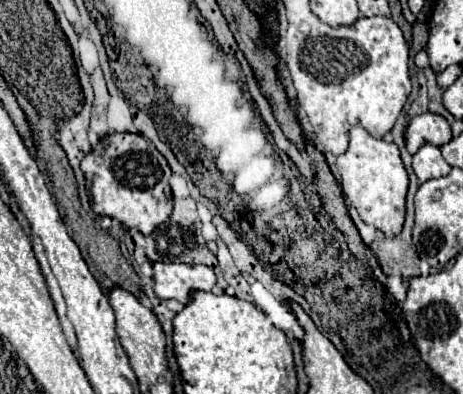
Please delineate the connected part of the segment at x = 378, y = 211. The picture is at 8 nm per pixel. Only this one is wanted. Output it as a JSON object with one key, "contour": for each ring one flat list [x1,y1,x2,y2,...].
{"contour":[[363,127,349,129,349,149,337,157,335,167,341,175,341,189,351,205,357,209,363,223,373,225,385,237,401,233,405,221,405,195,409,177,403,167,399,149,395,143,371,137]]}

